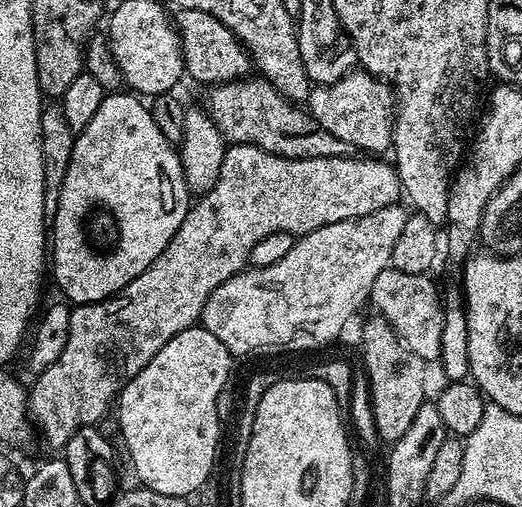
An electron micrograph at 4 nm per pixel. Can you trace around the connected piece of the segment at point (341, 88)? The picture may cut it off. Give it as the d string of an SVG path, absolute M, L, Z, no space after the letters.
M355 70L331 84L311 87L308 111L320 126L324 126L324 130L328 130L328 134L348 142L351 149L366 154L382 154L394 143L394 90L385 80L368 71Z

